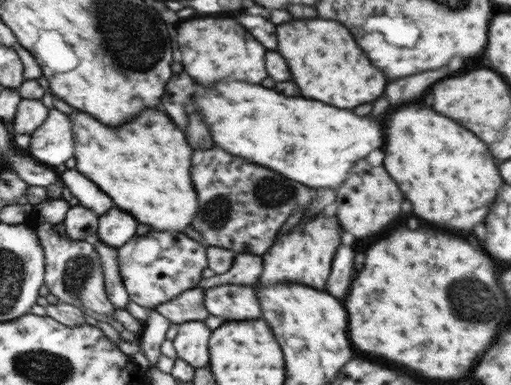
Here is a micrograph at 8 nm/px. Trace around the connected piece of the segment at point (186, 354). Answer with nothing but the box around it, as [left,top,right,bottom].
[171,320,210,369]

